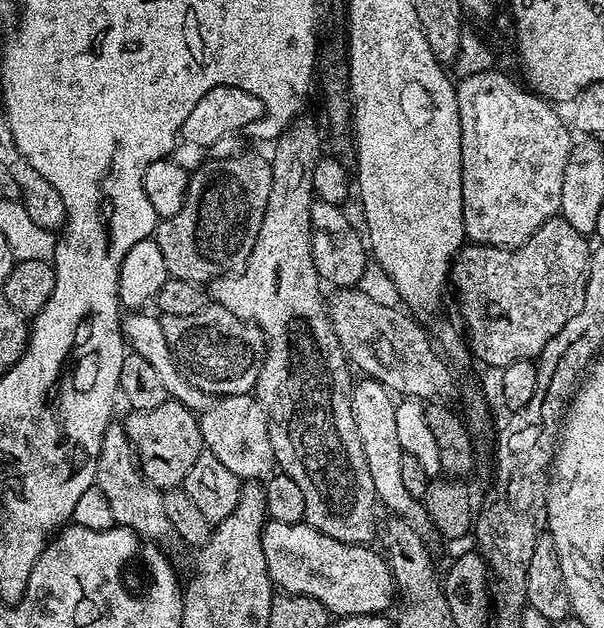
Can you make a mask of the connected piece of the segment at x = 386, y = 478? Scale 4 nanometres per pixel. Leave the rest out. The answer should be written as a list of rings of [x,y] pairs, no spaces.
[[[360,378],[352,386],[351,404],[353,405],[353,422],[357,424],[357,437],[361,437],[361,450],[365,452],[365,461],[369,464],[369,477],[373,477],[373,489],[376,500],[391,510],[392,516],[404,519],[419,536],[432,534],[431,519],[423,507],[423,500],[413,497],[401,481],[401,459],[403,450],[401,441],[397,441],[396,400],[392,392],[375,379]]]

